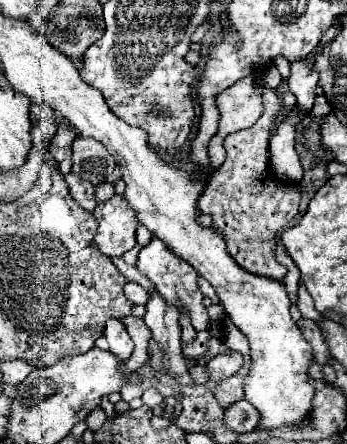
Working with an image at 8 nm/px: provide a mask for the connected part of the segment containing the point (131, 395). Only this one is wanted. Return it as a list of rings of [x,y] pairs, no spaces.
[[[124,384],[122,386],[122,400],[126,400],[126,402],[130,402],[130,400],[134,400],[134,398],[140,398],[142,394],[144,394],[144,386],[132,386],[132,384]]]

